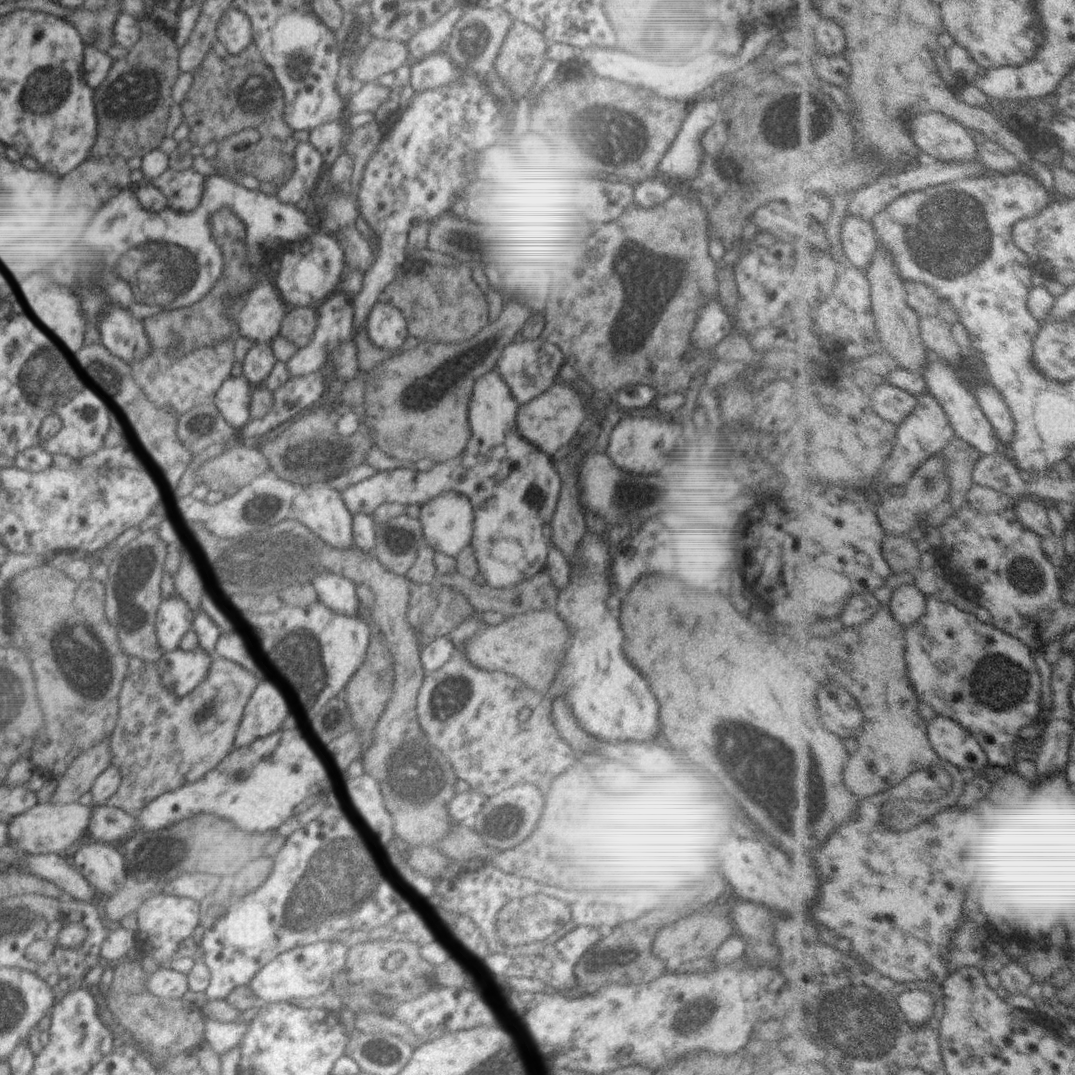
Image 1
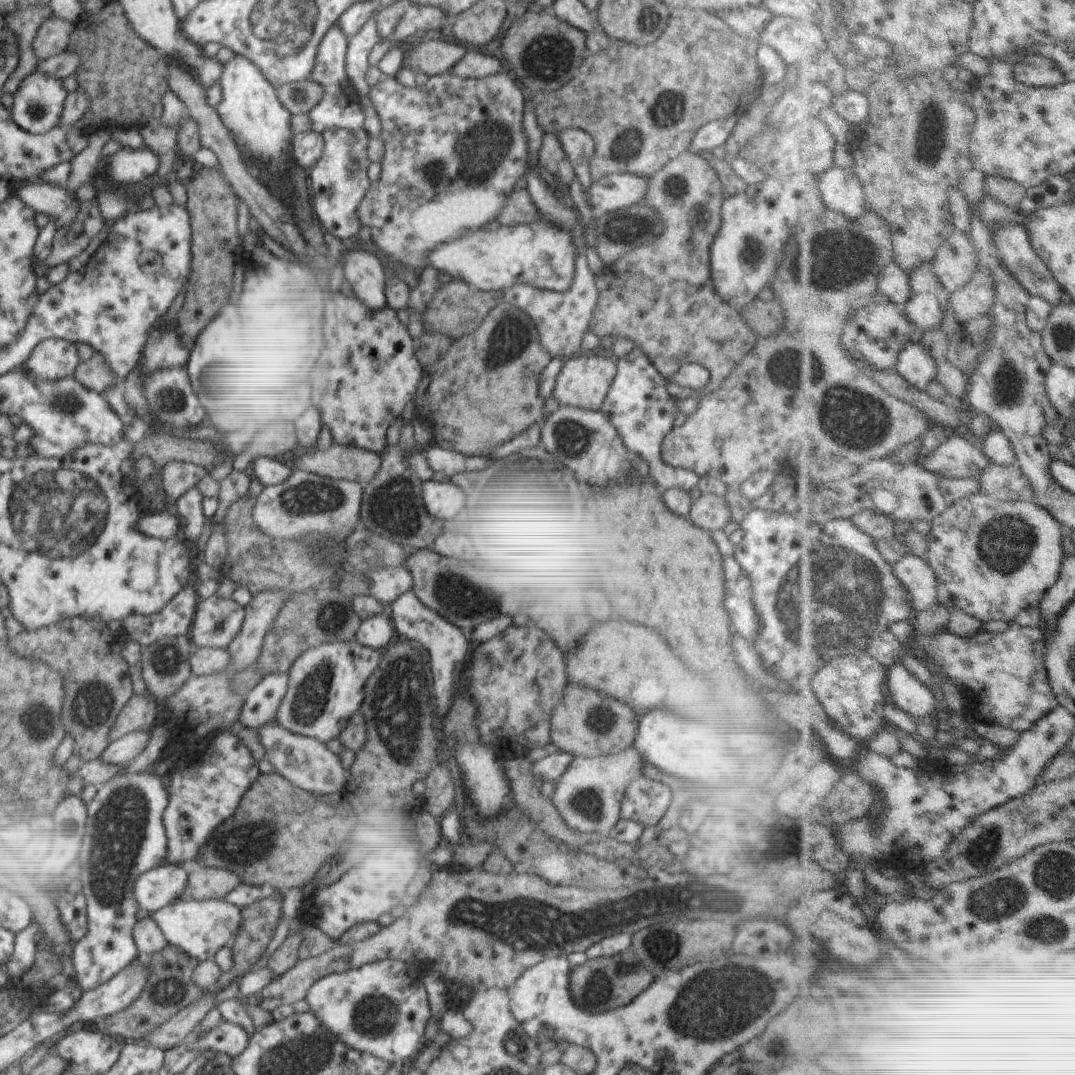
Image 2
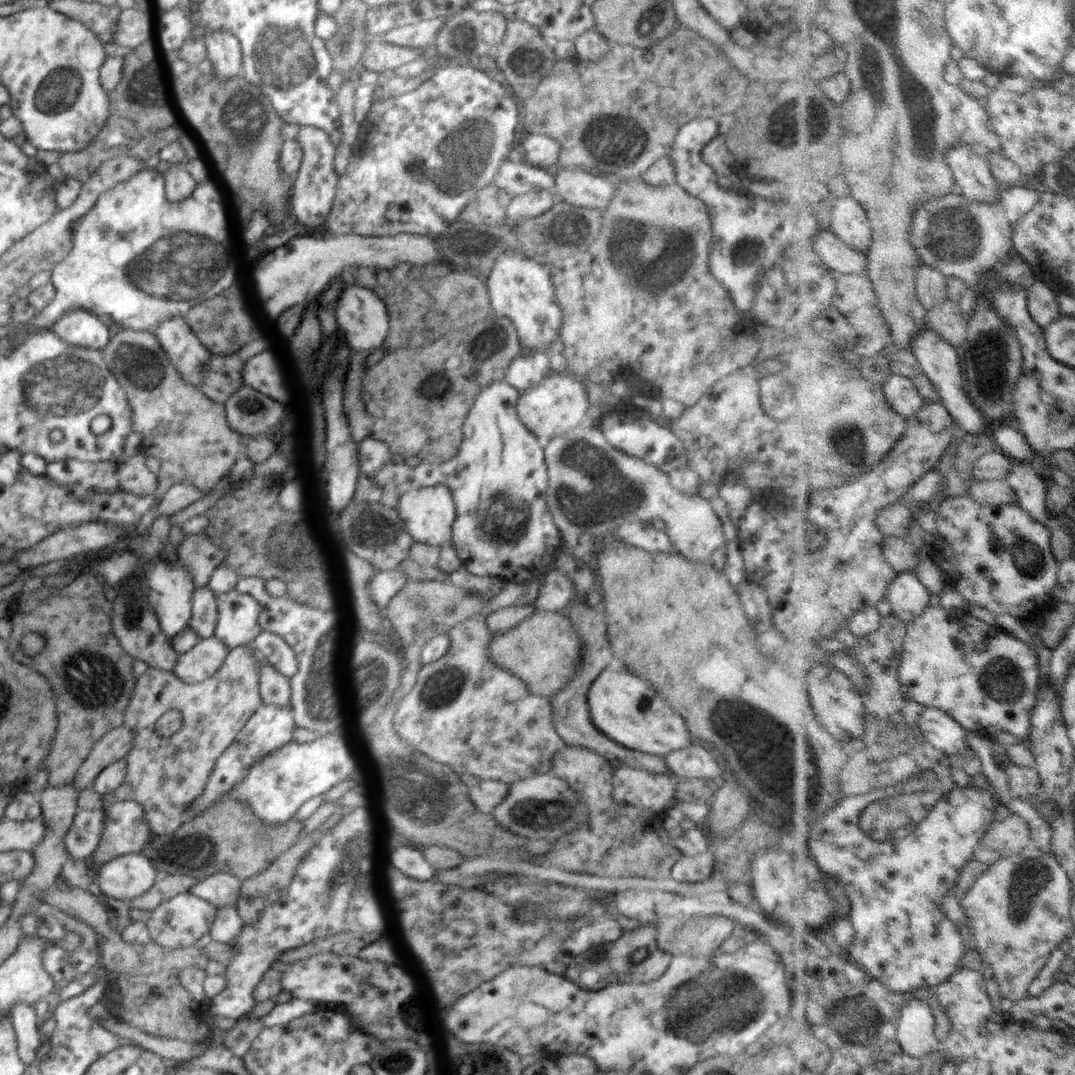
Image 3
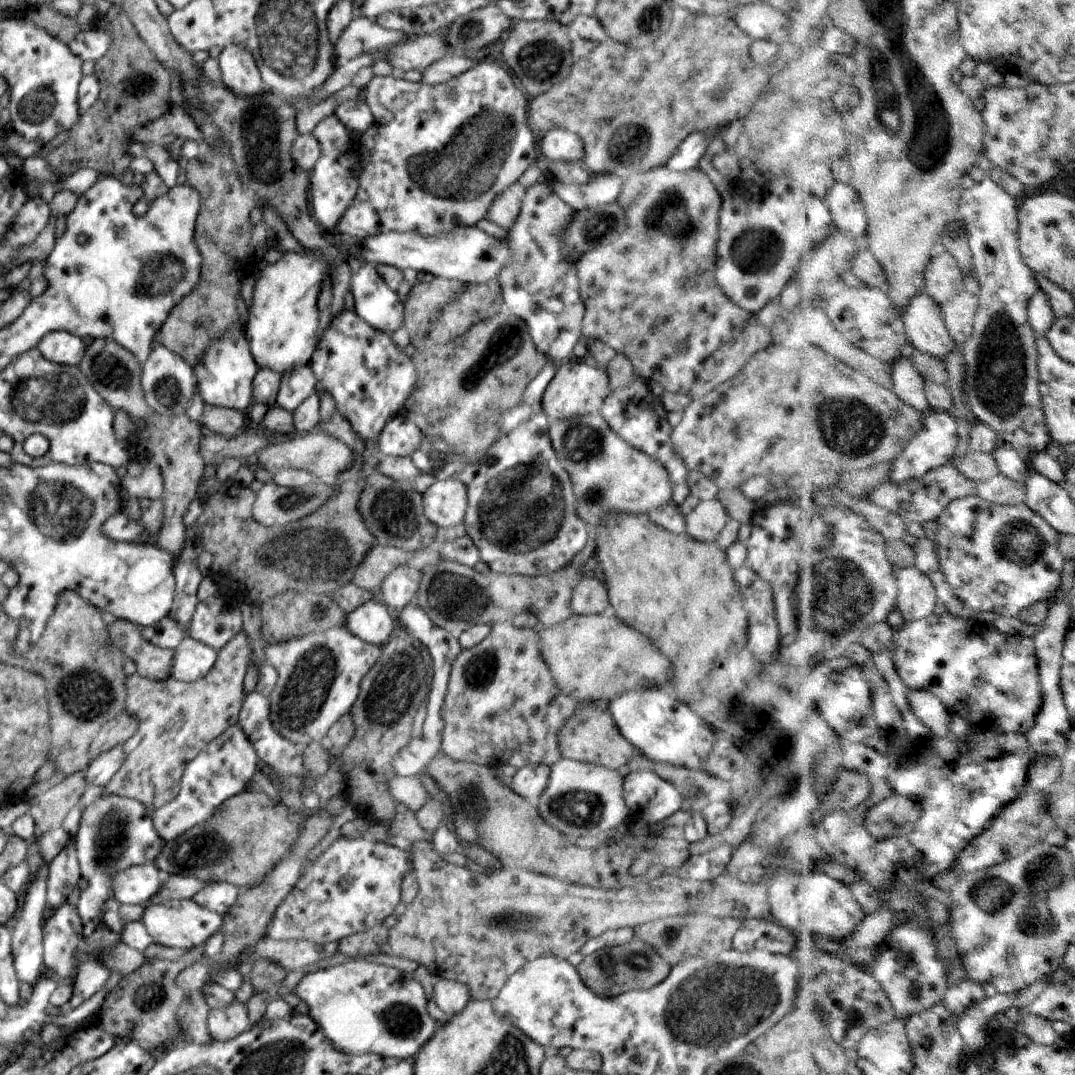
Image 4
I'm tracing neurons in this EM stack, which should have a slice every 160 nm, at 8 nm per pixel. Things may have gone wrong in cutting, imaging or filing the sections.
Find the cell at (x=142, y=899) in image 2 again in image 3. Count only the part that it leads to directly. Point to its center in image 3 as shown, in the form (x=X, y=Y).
(x=127, y=877)

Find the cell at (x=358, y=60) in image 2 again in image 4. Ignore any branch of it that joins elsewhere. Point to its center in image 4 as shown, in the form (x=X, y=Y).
(x=362, y=37)

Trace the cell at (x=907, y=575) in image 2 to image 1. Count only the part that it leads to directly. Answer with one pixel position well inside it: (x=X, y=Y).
(x=909, y=604)

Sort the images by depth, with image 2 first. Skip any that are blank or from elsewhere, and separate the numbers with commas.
2, 4, 3, 1

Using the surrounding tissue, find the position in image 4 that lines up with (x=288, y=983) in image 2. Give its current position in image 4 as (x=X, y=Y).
(x=288, y=983)

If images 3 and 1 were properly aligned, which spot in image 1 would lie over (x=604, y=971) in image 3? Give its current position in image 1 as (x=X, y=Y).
(x=593, y=981)

